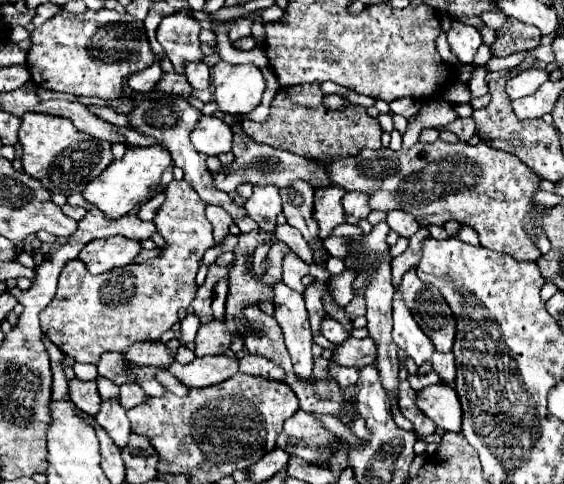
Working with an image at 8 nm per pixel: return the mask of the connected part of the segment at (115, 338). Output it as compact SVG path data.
M171 180L165 188L165 202L159 208L155 216L155 228L163 236L165 244L161 248L161 254L149 262L143 264L131 264L123 268L113 268L105 274L93 276L87 272L87 268L79 260L69 260L59 276L59 288L55 298L49 302L49 306L39 314L41 330L43 334L65 354L71 356L75 362L83 364L99 364L101 354L105 352L127 352L131 344L137 342L159 342L161 334L167 332L175 322L179 322L179 308L189 308L197 286L195 276L201 264L203 254L215 246L213 234L211 234L211 222L205 216L205 202L199 198L199 194L187 184L187 180Z

